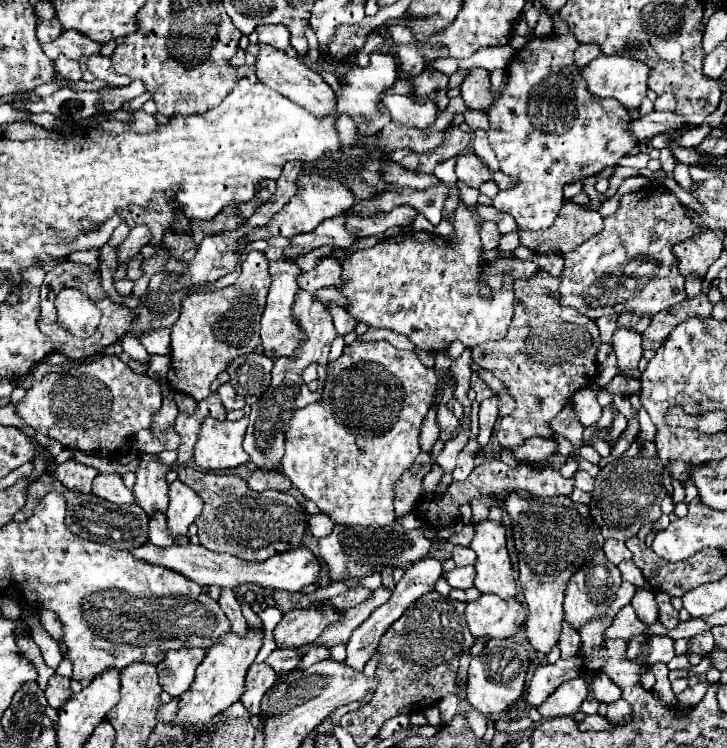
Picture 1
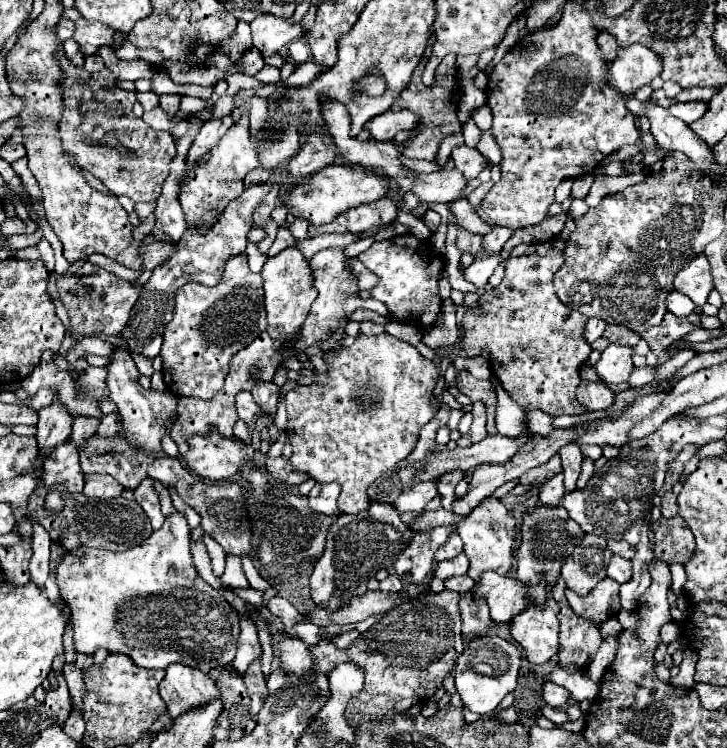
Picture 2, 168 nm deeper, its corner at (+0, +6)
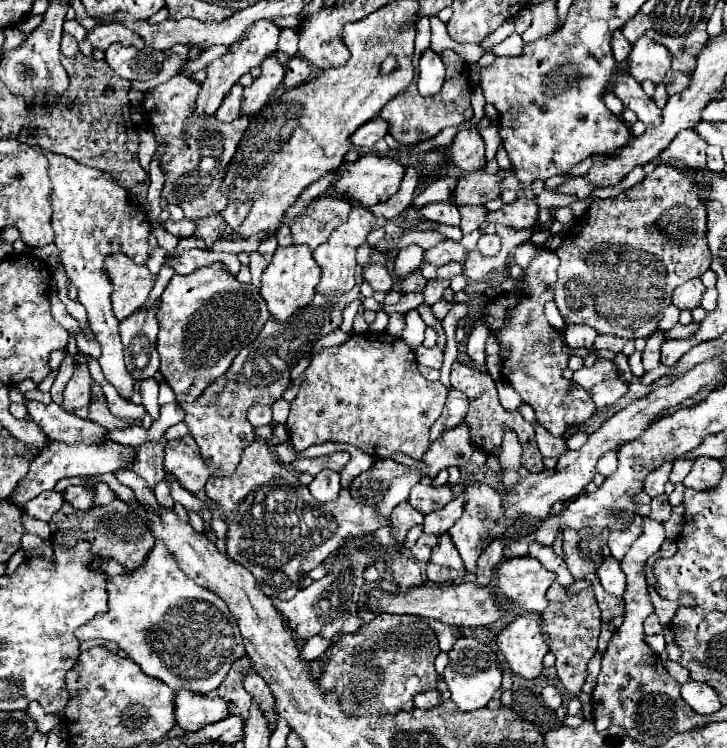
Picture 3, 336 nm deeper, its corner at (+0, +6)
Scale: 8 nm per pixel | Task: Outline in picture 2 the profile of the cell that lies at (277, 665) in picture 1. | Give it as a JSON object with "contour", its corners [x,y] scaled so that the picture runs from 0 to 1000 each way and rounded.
{"contour":[[[604,791],[579,797],[568,807],[554,807],[546,816],[524,824],[505,845],[499,845],[480,866],[466,869],[458,858],[444,856],[436,864],[425,864],[436,880],[436,896],[453,901],[461,888],[486,885],[499,893],[502,914],[488,930],[488,952],[508,957],[508,952],[557,952],[571,941],[585,941],[609,906],[620,901],[629,874],[637,869],[634,856],[634,818],[626,791]]]}

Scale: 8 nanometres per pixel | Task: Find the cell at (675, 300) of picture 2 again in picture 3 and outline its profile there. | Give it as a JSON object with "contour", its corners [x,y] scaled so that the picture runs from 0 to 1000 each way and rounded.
{"contour":[[[920,406],[917,412],[915,412],[915,417],[912,417],[912,425],[909,425],[909,430],[906,430],[906,439],[909,441],[923,441],[931,430],[934,430],[934,412],[931,409],[926,409],[926,406]]]}

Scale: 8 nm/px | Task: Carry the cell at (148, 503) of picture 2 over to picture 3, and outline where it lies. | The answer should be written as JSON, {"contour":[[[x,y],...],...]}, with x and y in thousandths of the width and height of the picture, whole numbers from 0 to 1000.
{"contour":[[[227,588],[216,591],[216,594],[202,591],[188,599],[188,612],[183,618],[183,628],[202,644],[205,652],[213,652],[219,644],[227,642],[224,599],[227,599]]]}

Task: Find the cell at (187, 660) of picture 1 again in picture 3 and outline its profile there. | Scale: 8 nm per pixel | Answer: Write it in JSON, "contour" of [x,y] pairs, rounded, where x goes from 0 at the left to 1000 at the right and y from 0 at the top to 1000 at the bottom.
{"contour":[[[260,922],[241,925],[241,963],[252,976],[271,979],[282,968],[312,960],[312,939],[301,933],[298,922],[285,928],[268,928]]]}

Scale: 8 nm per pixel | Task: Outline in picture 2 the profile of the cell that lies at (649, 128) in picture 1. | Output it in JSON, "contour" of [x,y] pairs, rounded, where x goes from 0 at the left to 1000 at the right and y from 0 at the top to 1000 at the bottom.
{"contour":[[[942,136],[942,139],[926,139],[920,142],[920,152],[937,158],[942,166],[961,160],[972,150],[972,136]]]}

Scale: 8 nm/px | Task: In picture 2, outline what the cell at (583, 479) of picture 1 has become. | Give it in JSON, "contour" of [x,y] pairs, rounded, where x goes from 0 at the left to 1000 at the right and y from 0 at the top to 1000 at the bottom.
{"contour":[[[780,594],[774,596],[769,604],[772,610],[772,618],[774,618],[774,636],[777,636],[777,655],[785,658],[791,655],[794,650],[794,639],[799,634],[799,618],[802,618],[802,607],[796,602],[794,594]]]}

